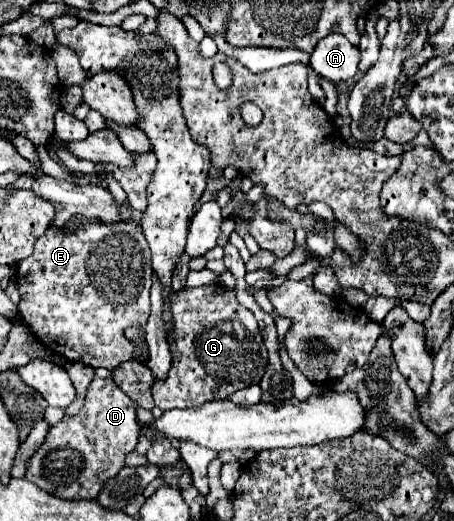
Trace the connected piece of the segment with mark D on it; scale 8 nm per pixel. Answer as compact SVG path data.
M95 378L77 416L63 418L49 428L47 440L27 462L25 478L65 500L95 500L103 484L125 466L125 456L135 450L139 434L135 402L113 380Z

